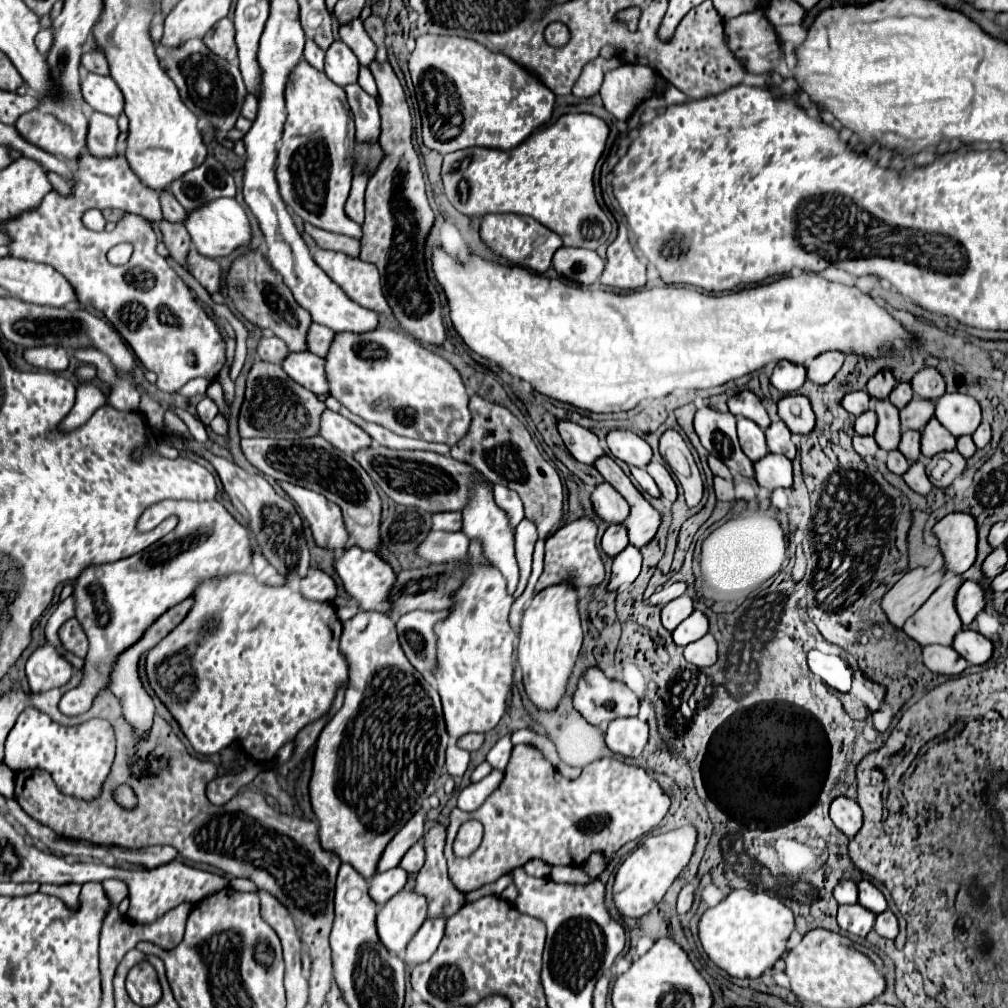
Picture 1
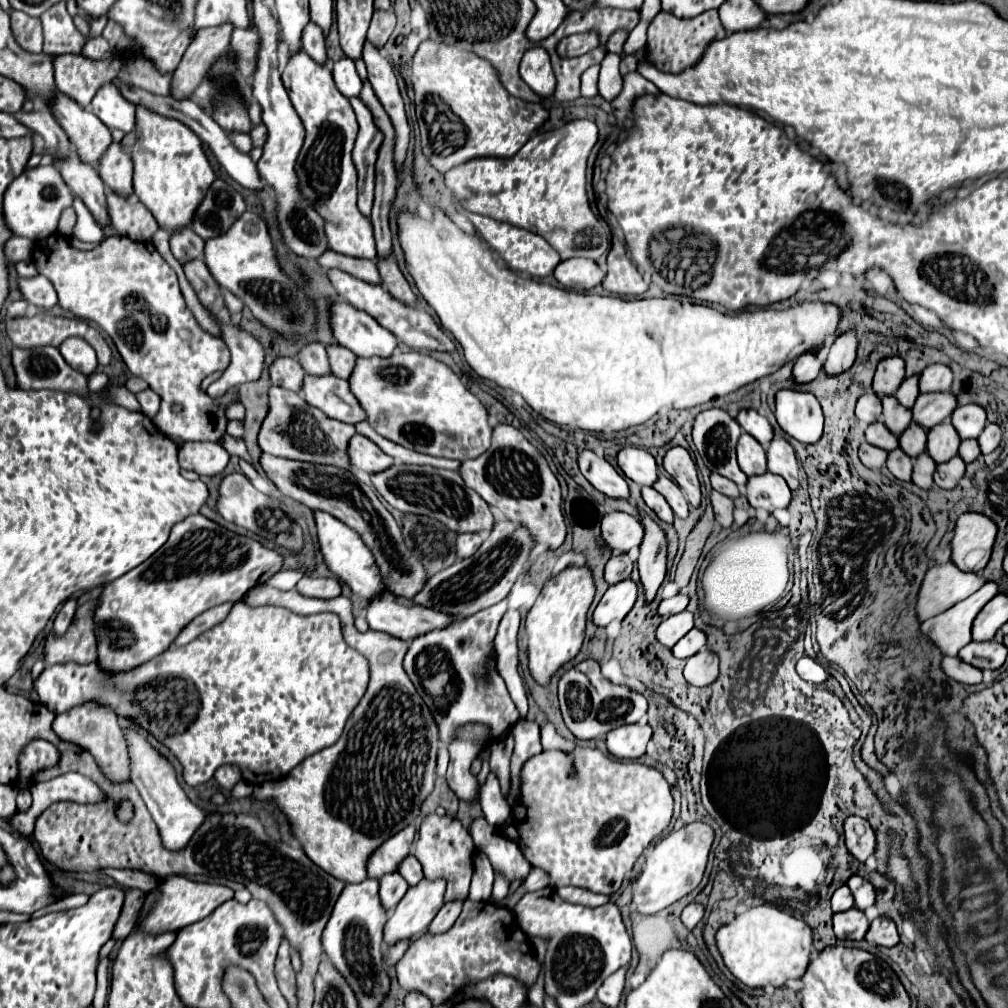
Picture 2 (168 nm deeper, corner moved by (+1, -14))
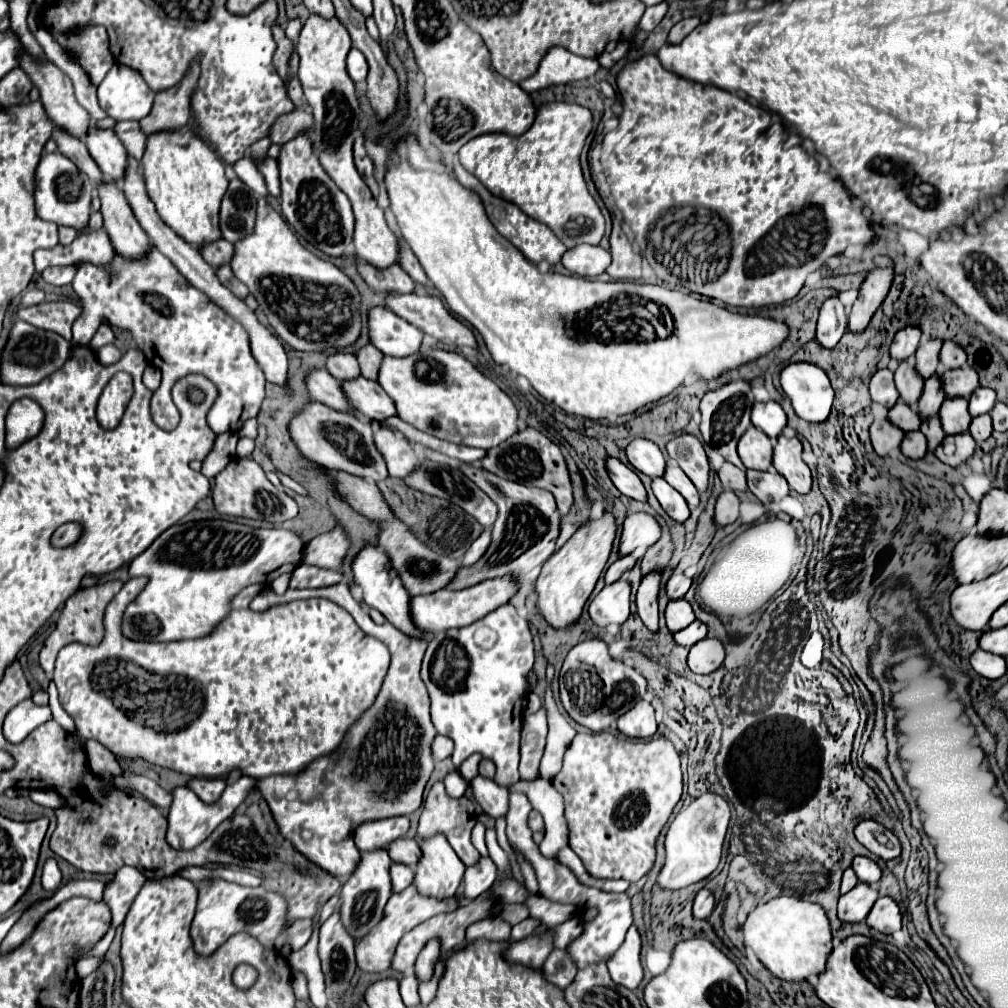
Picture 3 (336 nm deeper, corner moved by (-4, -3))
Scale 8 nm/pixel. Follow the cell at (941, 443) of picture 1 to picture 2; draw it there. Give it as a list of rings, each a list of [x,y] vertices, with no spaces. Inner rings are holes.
[[[944,421],[932,427],[932,431],[928,431],[926,451],[936,463],[944,463],[952,459],[952,455],[958,455],[958,447],[960,447],[960,437],[956,435],[956,429],[952,427],[952,423]]]

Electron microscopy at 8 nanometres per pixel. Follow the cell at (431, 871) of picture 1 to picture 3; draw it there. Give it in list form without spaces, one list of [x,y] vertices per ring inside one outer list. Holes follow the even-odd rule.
[[[435,782],[427,794],[425,804],[423,804],[423,814],[419,820],[419,838],[433,836],[437,832],[445,832],[449,844],[453,846],[457,856],[463,860],[463,864],[473,866],[479,860],[479,852],[471,844],[471,828],[475,826],[475,822],[477,822],[477,816],[475,816],[473,804],[467,798],[449,798],[443,782]]]

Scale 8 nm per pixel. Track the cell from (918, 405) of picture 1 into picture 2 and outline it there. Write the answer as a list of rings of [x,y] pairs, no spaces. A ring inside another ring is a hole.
[[[948,391],[944,395],[918,395],[916,405],[912,407],[912,421],[924,427],[926,431],[942,423],[956,409],[956,397]]]

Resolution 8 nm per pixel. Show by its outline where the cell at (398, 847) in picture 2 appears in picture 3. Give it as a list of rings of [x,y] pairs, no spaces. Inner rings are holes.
[[[395,816],[385,820],[369,820],[355,828],[355,844],[361,852],[369,852],[373,848],[387,848],[393,840],[405,836],[409,830],[407,816]]]

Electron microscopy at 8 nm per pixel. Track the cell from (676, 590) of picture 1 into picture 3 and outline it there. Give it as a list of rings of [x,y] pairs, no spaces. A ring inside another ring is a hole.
[[[675,570],[675,572],[671,574],[671,578],[667,580],[665,590],[667,590],[667,596],[669,596],[669,598],[677,600],[677,598],[683,598],[683,596],[685,596],[685,592],[689,590],[689,586],[691,586],[691,578],[687,578],[685,574],[681,574],[681,572]]]

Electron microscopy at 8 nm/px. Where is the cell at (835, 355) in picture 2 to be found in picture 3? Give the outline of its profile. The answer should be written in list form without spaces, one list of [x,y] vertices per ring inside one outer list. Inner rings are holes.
[[[875,266],[873,270],[869,270],[867,278],[863,280],[859,288],[859,296],[851,308],[851,314],[849,314],[849,330],[861,332],[861,328],[869,324],[871,316],[885,300],[891,288],[891,282],[893,282],[893,266],[887,266],[887,268]]]

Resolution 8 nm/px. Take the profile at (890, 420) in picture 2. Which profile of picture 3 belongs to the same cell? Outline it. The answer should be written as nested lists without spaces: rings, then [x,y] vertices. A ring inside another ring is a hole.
[[[907,358],[899,364],[899,368],[895,372],[895,384],[897,384],[897,390],[901,392],[901,400],[917,406],[917,402],[921,398],[921,392],[923,392],[925,378],[915,370],[915,360],[913,358]]]

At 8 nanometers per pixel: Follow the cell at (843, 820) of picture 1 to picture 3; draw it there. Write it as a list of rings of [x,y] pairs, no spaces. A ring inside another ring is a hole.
[[[863,820],[861,824],[857,824],[855,836],[867,850],[871,850],[883,860],[893,860],[901,856],[901,842],[897,840],[897,836],[875,820]]]

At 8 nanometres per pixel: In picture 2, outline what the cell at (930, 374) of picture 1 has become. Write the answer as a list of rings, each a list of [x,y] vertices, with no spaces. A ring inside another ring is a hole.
[[[930,365],[920,373],[920,393],[940,393],[950,391],[952,371],[946,365]]]

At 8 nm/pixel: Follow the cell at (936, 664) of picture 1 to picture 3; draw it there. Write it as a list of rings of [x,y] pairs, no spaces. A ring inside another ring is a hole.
[[[985,650],[973,652],[971,666],[975,668],[977,674],[981,674],[983,678],[989,678],[989,680],[997,680],[997,678],[1001,678],[1007,672],[1005,658],[995,656],[995,654],[989,654]]]

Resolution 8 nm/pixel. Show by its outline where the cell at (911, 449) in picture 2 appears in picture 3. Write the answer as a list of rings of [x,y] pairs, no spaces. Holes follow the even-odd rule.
[[[935,372],[933,376],[927,378],[925,382],[925,390],[923,390],[923,396],[919,400],[919,412],[921,412],[921,418],[925,420],[925,416],[933,416],[939,412],[941,404],[945,400],[945,392],[943,392],[943,382],[941,382],[941,374]]]

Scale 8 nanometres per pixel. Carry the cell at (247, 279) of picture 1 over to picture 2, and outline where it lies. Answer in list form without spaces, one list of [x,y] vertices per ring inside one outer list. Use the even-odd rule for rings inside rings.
[[[318,341],[304,345],[298,351],[298,361],[300,361],[300,365],[302,365],[302,369],[306,373],[312,373],[312,375],[326,375],[326,373],[330,373],[324,345],[318,343]]]

